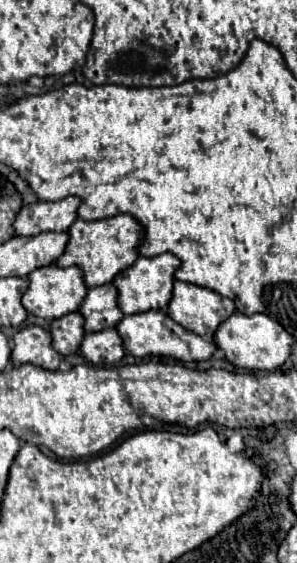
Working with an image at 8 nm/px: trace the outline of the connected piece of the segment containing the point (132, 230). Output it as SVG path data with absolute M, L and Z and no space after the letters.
M115 215L101 221L77 219L69 227L69 237L69 245L57 261L57 267L77 265L85 271L87 287L99 287L111 283L121 271L125 271L125 267L131 267L139 259L139 247L145 243L145 229L131 215Z

